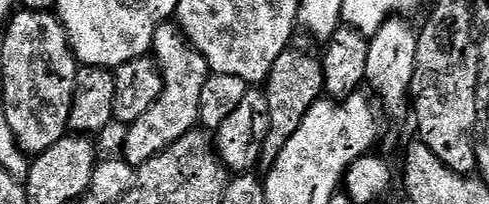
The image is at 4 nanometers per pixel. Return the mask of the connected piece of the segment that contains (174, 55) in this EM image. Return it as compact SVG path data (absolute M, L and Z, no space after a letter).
M168 21L157 29L153 55L163 68L163 92L161 97L136 123L126 128L127 140L123 143L122 158L136 169L142 163L148 163L154 155L160 155L166 147L192 130L199 123L199 106L201 105L201 89L205 89L205 81L209 68L205 57L183 35L178 22Z

